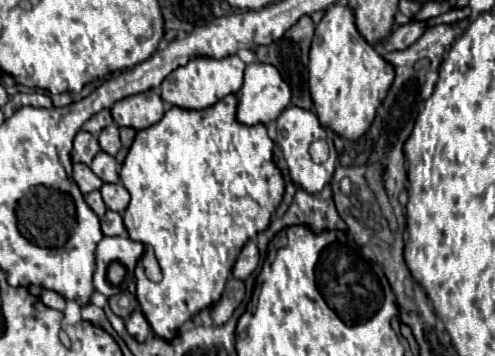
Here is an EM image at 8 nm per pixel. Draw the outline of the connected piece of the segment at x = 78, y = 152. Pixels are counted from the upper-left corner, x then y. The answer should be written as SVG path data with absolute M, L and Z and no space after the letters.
M79 131L77 137L75 137L75 143L73 143L73 153L71 153L71 159L77 163L85 163L89 165L93 161L93 157L101 151L97 139L87 133L87 131Z

